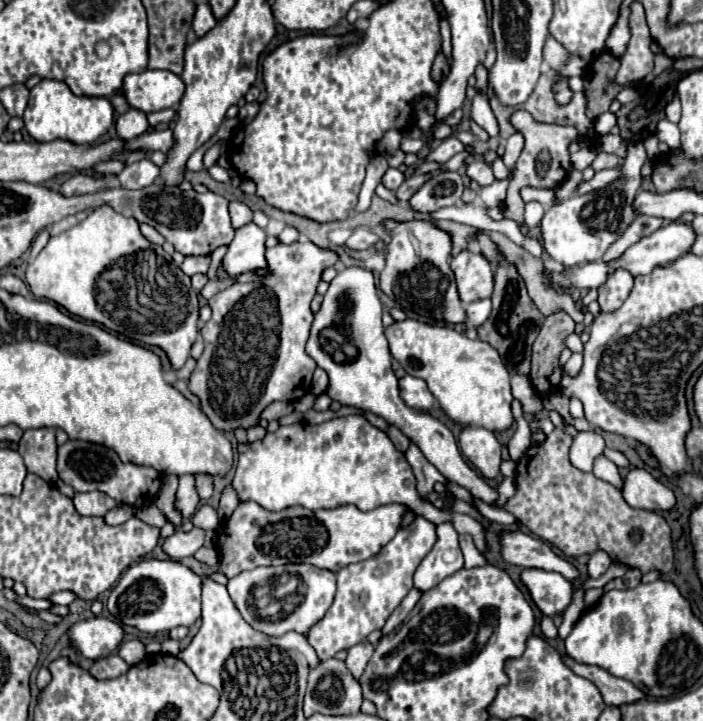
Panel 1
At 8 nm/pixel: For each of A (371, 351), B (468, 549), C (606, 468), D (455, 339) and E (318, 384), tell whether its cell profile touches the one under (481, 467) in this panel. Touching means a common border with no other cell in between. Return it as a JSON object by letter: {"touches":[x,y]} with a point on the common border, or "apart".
{"A":{"touches":[469,462]},"B":"apart","C":"apart","D":{"touches":[480,427]},"E":"apart"}

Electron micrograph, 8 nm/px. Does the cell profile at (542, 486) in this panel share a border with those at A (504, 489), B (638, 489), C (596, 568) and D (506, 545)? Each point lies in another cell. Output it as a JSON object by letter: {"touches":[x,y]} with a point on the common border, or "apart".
{"A":{"touches":[514,493]},"B":{"touches":[636,507]},"C":{"touches":[603,551]},"D":{"touches":[543,540]}}

